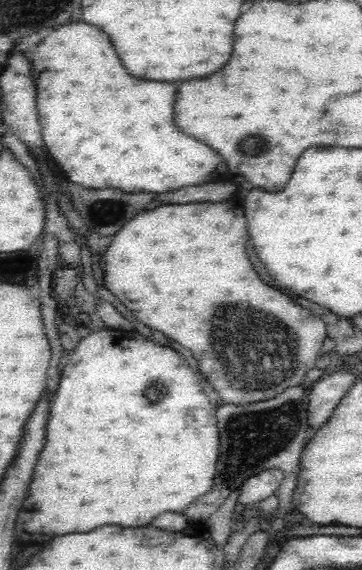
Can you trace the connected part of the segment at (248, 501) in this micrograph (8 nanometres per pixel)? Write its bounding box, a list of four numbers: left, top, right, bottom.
[238,467,284,507]

